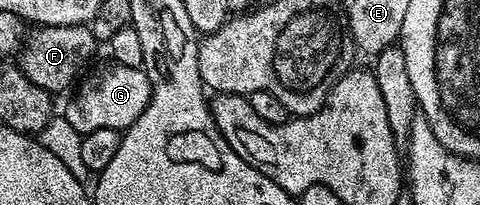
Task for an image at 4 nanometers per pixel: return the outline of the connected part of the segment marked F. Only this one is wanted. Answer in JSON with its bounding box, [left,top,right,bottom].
[18,24,98,94]

